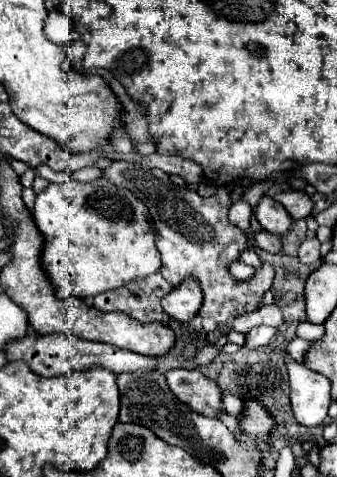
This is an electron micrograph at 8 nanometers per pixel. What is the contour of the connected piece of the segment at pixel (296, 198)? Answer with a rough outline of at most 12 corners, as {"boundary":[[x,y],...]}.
{"boundary":[[283,190],[273,198],[293,220],[311,214],[313,202],[305,192]]}

